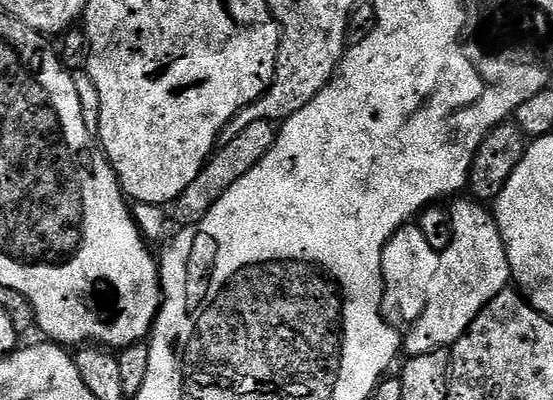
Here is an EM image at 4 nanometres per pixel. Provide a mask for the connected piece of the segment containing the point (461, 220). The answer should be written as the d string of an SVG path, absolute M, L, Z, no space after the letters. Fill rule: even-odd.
M465 199L455 206L454 214L452 213L450 244L440 252L439 272L434 276L435 285L428 288L428 296L424 296L420 302L408 300L408 286L406 302L402 294L402 240L414 240L414 224L404 226L404 232L398 230L382 251L381 317L387 323L407 327L402 332L403 349L407 357L449 349L468 330L468 326L472 326L480 310L484 310L484 306L511 283L508 254L504 250L497 222L487 209L486 212L482 209L485 207L481 203ZM402 302L406 306L402 306Z

